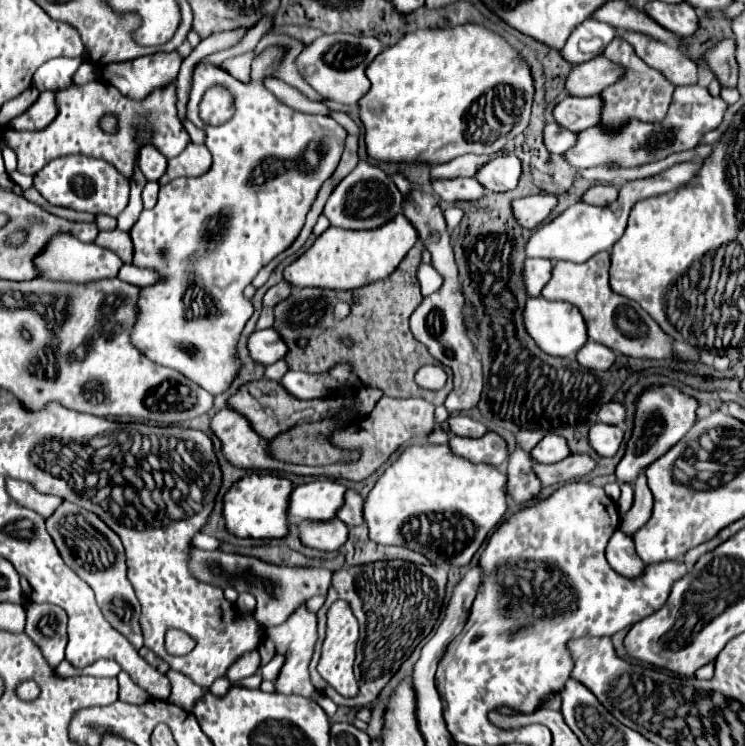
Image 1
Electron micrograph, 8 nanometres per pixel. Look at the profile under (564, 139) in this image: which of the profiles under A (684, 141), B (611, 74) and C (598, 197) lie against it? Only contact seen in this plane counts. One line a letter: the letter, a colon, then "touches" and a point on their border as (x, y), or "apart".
A: touches (573, 145)
B: apart
C: apart

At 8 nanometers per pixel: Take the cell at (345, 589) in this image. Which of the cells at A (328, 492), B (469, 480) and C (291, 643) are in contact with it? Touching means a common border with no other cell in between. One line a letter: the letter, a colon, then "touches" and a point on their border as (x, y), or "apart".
A: apart
B: touches (439, 565)
C: touches (312, 653)

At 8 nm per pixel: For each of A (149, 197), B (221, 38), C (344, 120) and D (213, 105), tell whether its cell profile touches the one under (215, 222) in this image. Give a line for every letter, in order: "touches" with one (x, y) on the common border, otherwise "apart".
A: touches (156, 200)
B: touches (190, 90)
C: touches (339, 124)
D: touches (233, 104)

